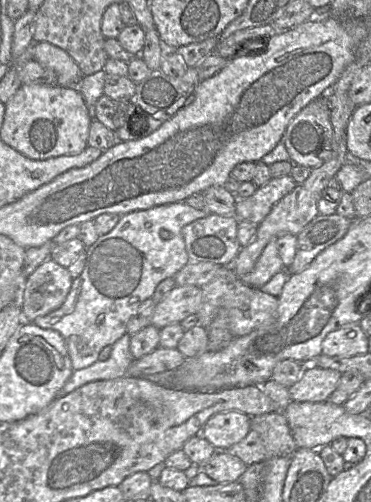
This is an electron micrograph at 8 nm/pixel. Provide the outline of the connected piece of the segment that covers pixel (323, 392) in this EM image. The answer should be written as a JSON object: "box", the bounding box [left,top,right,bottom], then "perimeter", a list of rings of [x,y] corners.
{"box":[288,364,340,403],"perimeter":[[[309,364],[309,366],[305,366],[300,379],[288,388],[291,400],[312,403],[328,401],[336,389],[340,377],[339,371]]]}

